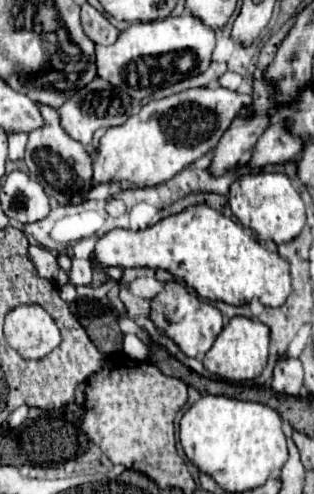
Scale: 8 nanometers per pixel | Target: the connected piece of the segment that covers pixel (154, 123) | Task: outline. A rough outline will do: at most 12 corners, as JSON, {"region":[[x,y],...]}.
{"region":[[249,93],[153,99],[91,151],[93,183],[167,183]]}

